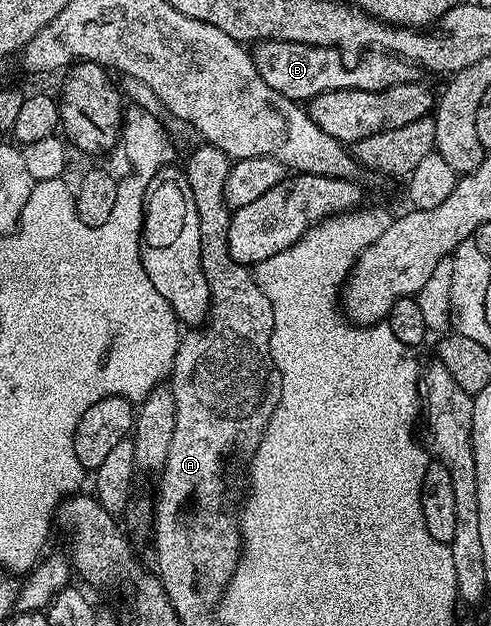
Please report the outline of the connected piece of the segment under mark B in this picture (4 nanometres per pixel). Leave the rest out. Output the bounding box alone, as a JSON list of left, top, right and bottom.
[252,40,415,102]

